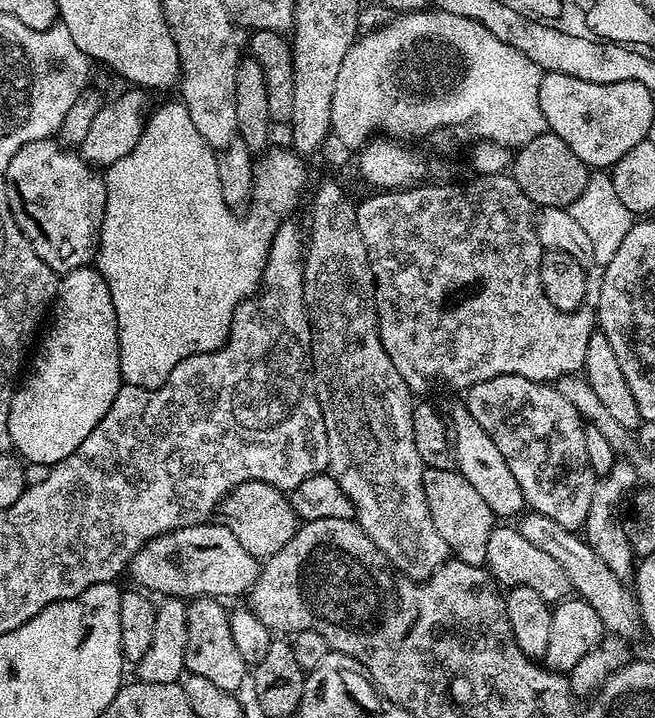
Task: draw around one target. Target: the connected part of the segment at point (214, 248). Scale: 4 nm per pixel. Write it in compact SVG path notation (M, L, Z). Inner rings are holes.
M182 102L175 103L162 105L156 113L153 111L147 117L144 132L138 138L134 150L118 158L118 162L107 165L103 173L106 186L106 210L102 218L100 245L96 248L94 267L102 274L110 290L110 298L114 302L114 314L118 326L118 346L120 347L120 374L123 383L133 384L139 388L161 388L170 370L174 370L178 362L190 358L195 352L218 350L228 341L228 331L232 328L232 315L236 313L236 308L240 304L257 295L260 280L264 277L268 251L272 245L273 229L264 228L264 224L272 220L270 213L264 212L261 216L248 214L241 218L237 213L228 211L228 207L222 202L222 186L218 186L217 153L204 141L202 134L198 134L198 129L190 119L186 106Z

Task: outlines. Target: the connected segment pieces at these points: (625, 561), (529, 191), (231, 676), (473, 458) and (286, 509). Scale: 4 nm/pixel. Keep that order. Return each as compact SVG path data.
M621 458L617 459L612 464L611 470L597 481L589 513L582 529L588 545L606 562L606 566L609 566L616 576L621 578L629 577L633 573L636 562L636 555L632 551L632 544L628 538L625 512L628 499L638 485L639 480L630 462Z
M545 131L517 149L510 162L510 175L538 208L568 208L584 192L591 171L562 138Z
M197 596L187 601L188 613L186 614L186 622L188 623L188 659L186 664L187 667L191 669L193 673L195 673L195 675L201 676L202 678L207 678L210 682L214 682L214 686L218 686L218 690L226 690L227 692L236 694L241 691L239 688L242 687L243 684L245 687L246 681L249 679L250 665L247 664L247 662L242 658L242 654L238 650L238 646L234 646L234 638L230 634L230 626L228 625L230 616L227 611L224 613L224 608L220 604L223 603L221 603L221 601L214 596Z
M463 403L453 406L450 424L454 429L456 464L460 466L464 466L462 464L485 464L488 467L465 467L463 473L466 482L470 482L470 486L474 486L474 490L478 490L478 494L482 494L486 506L490 506L490 510L496 517L519 517L526 508L524 495L518 486L518 478L514 478L514 474L510 474L510 466L506 466L506 458L502 458L502 450L498 450L498 446L494 446L494 438L490 438L490 434L486 434L486 430L482 430L482 426L478 426L478 422L474 422L470 410Z
M267 479L259 480L242 480L231 492L225 495L220 502L218 509L219 515L226 521L228 528L234 534L234 538L238 538L238 542L242 542L242 546L249 554L257 558L267 558L278 554L278 550L282 550L282 546L286 546L286 542L290 542L290 538L294 538L298 527L298 517L292 508L292 501L287 495L284 496L272 484L267 484Z

